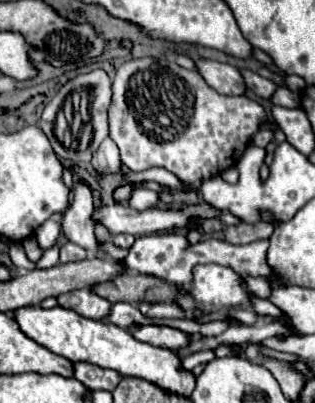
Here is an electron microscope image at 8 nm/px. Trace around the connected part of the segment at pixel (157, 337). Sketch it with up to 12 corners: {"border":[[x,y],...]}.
{"border":[[135,323],[137,341],[181,351],[193,343],[189,333],[157,323]]}

